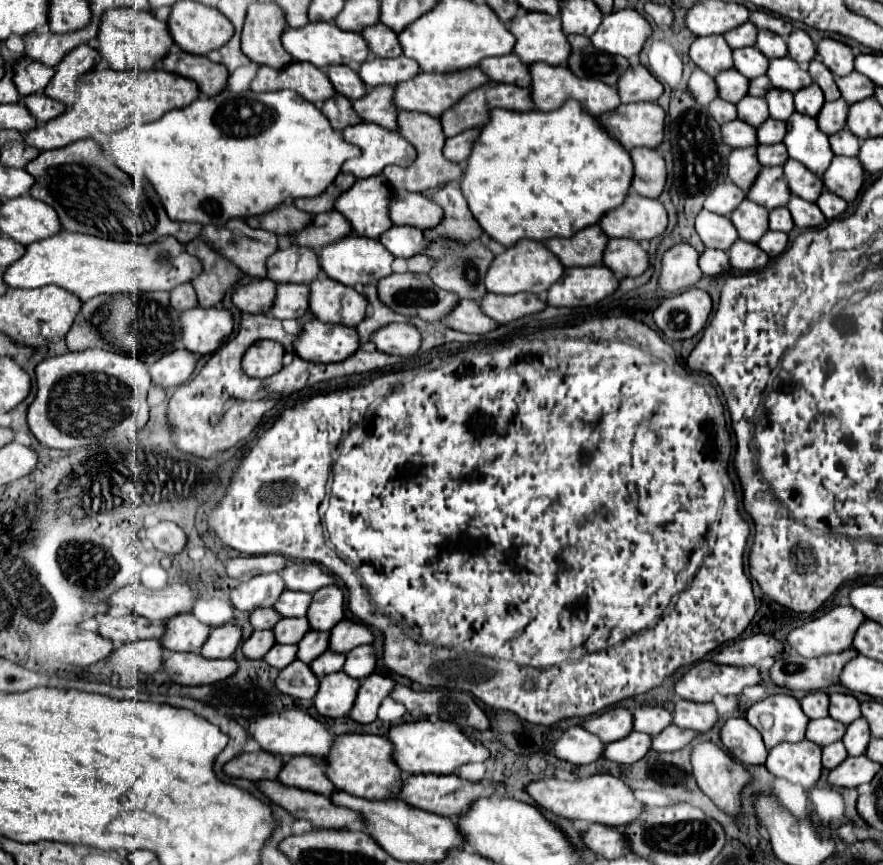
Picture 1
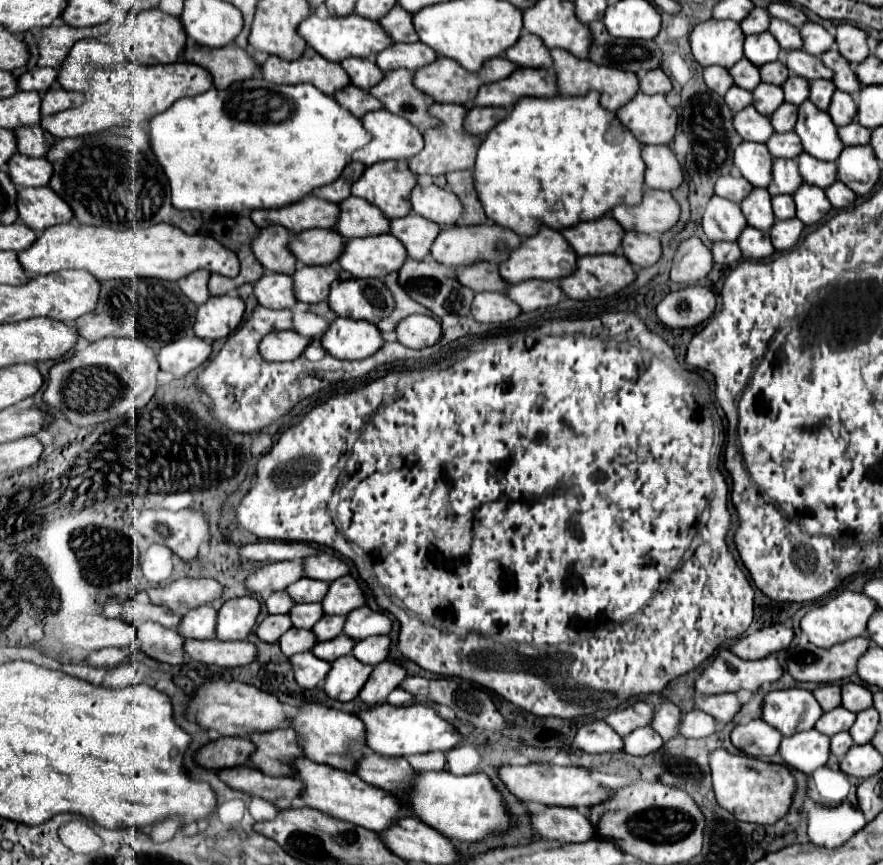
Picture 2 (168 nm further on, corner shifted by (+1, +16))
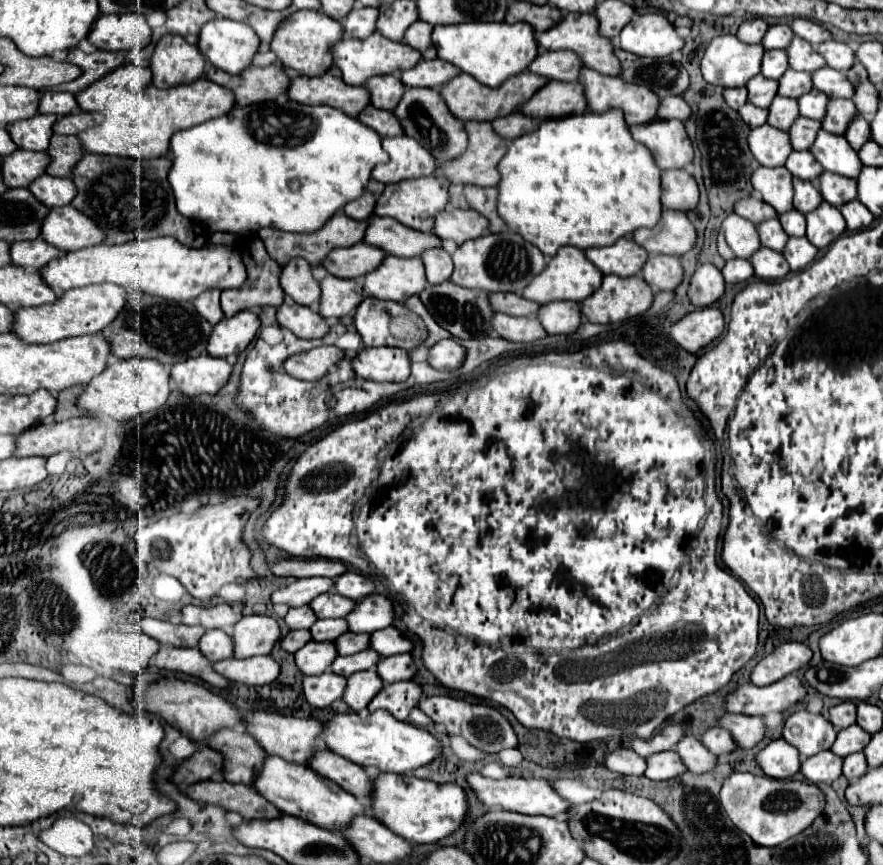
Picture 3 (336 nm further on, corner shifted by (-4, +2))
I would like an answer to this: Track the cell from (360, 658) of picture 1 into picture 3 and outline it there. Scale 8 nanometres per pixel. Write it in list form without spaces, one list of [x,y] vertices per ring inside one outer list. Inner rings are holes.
[[[398,654],[398,656],[382,658],[382,662],[378,662],[376,670],[378,670],[380,678],[386,684],[412,680],[416,676],[416,672],[418,672],[418,668],[414,666],[414,660],[412,660],[410,654]]]

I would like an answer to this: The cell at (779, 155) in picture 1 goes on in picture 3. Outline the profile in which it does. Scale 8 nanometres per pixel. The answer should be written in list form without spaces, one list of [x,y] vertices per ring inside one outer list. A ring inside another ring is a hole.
[[[792,152],[788,162],[786,162],[786,168],[796,178],[810,180],[810,182],[814,182],[824,172],[822,164],[812,156],[812,152]]]

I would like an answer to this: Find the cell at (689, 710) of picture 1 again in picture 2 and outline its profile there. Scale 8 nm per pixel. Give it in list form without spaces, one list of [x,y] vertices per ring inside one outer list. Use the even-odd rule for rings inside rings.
[[[695,694],[695,708],[707,712],[719,722],[731,722],[739,706],[741,704],[735,698],[735,694],[713,694],[713,696]]]

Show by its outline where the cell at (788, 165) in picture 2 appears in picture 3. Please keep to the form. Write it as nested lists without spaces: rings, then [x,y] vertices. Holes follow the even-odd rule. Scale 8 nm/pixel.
[[[794,178],[794,208],[802,214],[808,214],[810,210],[816,210],[822,204],[822,194],[812,182],[802,182],[800,178]]]

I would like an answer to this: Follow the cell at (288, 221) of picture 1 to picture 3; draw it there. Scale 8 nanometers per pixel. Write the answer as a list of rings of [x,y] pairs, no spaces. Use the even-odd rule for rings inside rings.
[[[338,212],[336,216],[332,216],[326,222],[324,228],[320,228],[314,234],[292,234],[292,232],[284,232],[284,230],[276,230],[276,228],[262,228],[258,232],[258,236],[264,242],[270,258],[276,260],[280,266],[288,264],[294,258],[304,258],[310,266],[320,266],[334,248],[350,248],[350,246],[362,242],[366,228],[368,228],[368,220],[358,222],[358,220],[348,218],[344,212]]]

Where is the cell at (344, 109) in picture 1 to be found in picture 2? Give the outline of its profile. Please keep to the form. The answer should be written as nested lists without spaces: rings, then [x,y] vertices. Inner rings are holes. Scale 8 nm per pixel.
[[[349,84],[349,86],[341,88],[341,90],[337,90],[337,92],[333,94],[333,98],[335,98],[343,108],[347,108],[353,116],[357,116],[357,118],[361,118],[365,112],[383,108],[383,104],[381,104],[377,98],[369,96],[369,92],[365,92],[365,90],[361,90],[361,88],[355,88],[353,84]]]

